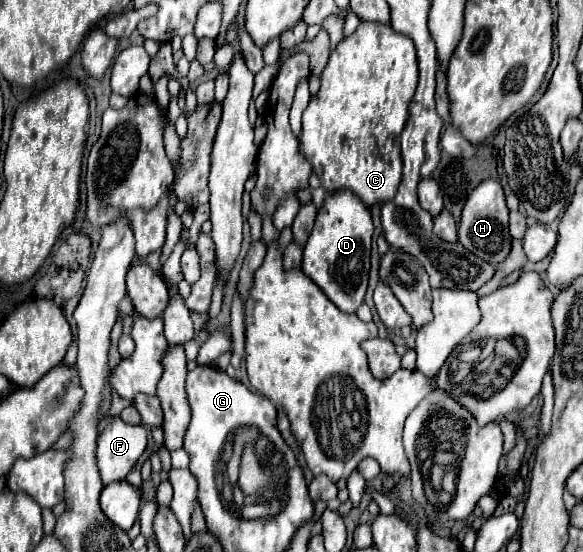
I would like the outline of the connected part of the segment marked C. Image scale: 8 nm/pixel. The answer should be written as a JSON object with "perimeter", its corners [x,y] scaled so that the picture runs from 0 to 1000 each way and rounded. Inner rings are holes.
{"perimeter":[[[617,40],[611,58],[573,87],[549,141],[552,156],[518,207],[515,279],[535,297],[556,344],[600,344],[617,355],[628,373],[672,362],[690,324],[690,283],[681,254],[693,217],[700,217],[700,188],[717,152],[717,112],[707,72],[676,58],[666,43]]]}

